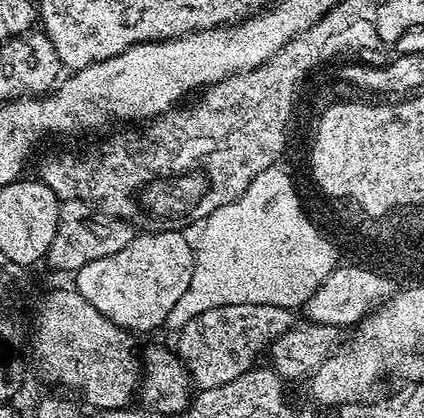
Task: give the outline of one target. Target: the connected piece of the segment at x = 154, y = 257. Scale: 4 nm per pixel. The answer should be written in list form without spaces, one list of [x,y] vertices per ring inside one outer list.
[[[180,230],[139,233],[132,240],[132,244],[128,244],[128,248],[120,248],[120,252],[112,252],[112,256],[104,256],[104,260],[92,260],[92,264],[84,264],[84,268],[80,268],[73,275],[73,289],[78,290],[80,296],[84,296],[84,300],[88,300],[88,304],[92,304],[92,308],[96,308],[96,312],[103,314],[112,324],[116,324],[120,328],[131,332],[139,332],[138,330],[154,330],[157,326],[161,327],[165,323],[168,312],[172,312],[172,308],[176,308],[176,300],[180,300],[180,296],[184,296],[184,291],[188,289],[188,284],[192,280],[195,247],[192,245],[192,242],[185,238],[186,236]]]

